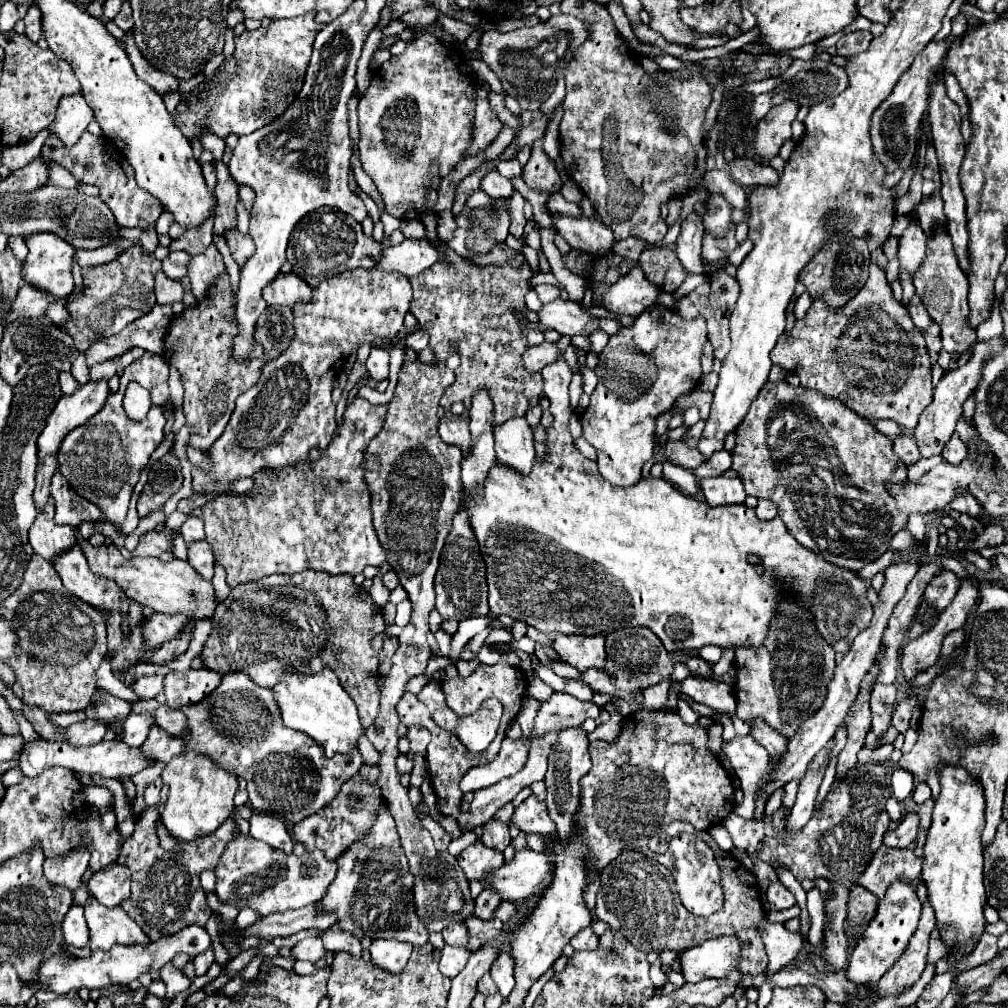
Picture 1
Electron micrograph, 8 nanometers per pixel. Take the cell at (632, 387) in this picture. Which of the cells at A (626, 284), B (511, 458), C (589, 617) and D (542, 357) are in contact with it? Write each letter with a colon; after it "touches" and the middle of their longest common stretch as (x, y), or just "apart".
A: touches (644, 310)
B: apart
C: touches (609, 481)
D: apart

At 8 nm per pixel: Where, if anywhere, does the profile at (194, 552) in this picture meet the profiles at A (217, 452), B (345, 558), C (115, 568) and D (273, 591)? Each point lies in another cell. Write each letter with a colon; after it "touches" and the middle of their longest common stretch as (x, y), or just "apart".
A: apart
B: touches (211, 548)
C: touches (197, 571)
D: apart

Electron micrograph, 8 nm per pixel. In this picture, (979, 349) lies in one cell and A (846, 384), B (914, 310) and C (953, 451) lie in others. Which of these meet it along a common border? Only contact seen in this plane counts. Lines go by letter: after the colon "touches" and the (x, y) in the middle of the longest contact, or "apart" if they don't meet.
A: touches (924, 410)
B: apart
C: touches (946, 443)

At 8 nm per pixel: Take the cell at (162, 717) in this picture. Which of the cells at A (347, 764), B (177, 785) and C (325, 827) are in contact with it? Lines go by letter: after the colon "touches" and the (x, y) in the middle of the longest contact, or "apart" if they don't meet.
A: touches (187, 720)
B: apart
C: apart

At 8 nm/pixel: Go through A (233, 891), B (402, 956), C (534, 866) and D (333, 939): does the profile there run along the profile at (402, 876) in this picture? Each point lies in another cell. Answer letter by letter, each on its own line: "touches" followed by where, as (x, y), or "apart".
A: touches (331, 883)
B: touches (394, 939)
C: apart
D: touches (348, 931)

